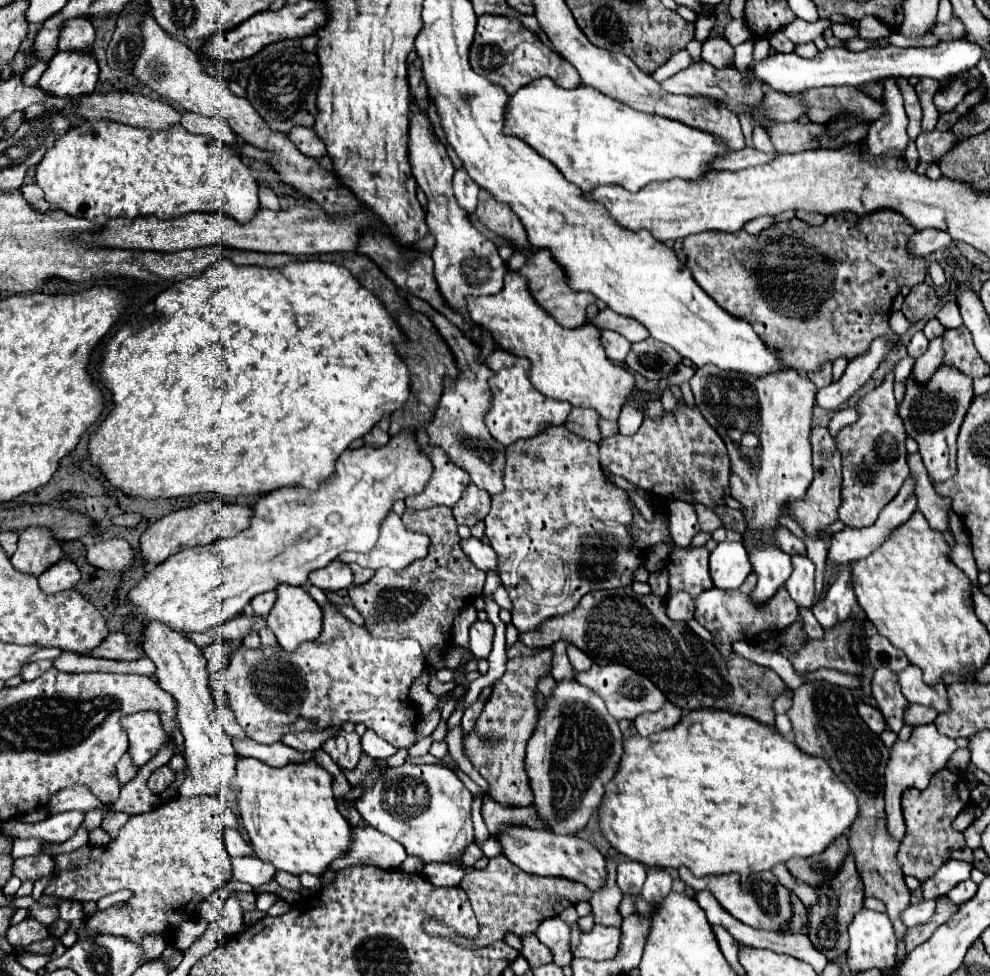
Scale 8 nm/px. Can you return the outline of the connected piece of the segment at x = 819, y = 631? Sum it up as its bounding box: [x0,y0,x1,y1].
[798,608,824,639]

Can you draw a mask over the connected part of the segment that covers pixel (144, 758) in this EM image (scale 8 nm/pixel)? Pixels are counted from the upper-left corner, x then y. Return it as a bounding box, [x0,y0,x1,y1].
[123,711,183,765]

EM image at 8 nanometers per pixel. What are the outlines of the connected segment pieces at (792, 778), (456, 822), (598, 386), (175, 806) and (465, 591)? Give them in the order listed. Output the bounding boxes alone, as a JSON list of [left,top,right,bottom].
[[599,709,859,877],[355,763,475,865],[471,271,635,419],[43,795,231,943],[349,509,485,655]]

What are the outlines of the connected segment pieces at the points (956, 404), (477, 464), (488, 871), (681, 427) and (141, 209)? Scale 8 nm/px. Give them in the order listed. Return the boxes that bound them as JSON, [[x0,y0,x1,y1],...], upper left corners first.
[[899,367,973,483],[411,297,505,497],[425,855,591,949],[599,399,731,509],[37,121,259,223]]

